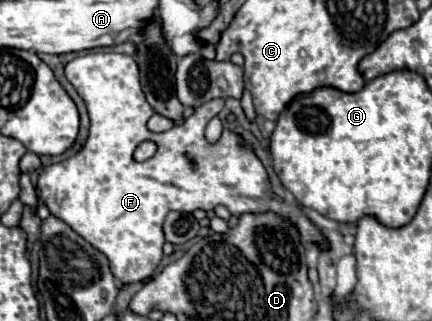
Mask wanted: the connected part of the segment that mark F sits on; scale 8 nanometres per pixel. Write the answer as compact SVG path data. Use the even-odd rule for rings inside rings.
M89 52L73 58L65 66L65 76L89 110L89 138L75 156L41 170L37 182L39 198L53 216L65 220L109 258L111 272L117 280L143 282L153 276L163 258L163 220L169 210L213 210L221 204L235 216L273 212L297 226L299 242L305 250L311 244L331 250L329 238L309 220L303 206L293 208L269 192L265 166L237 132L225 128L215 144L205 140L205 126L221 112L223 98L213 98L197 106L183 126L167 132L151 132L147 120L153 116L153 108L141 90L133 56ZM141 140L155 140L159 150L153 158L135 162L133 148Z

